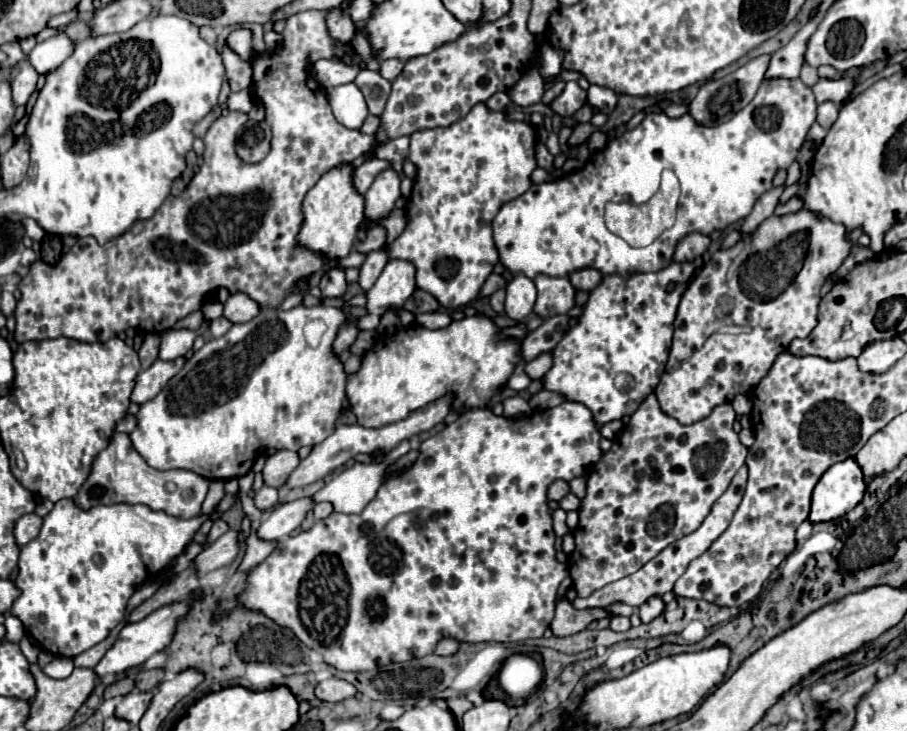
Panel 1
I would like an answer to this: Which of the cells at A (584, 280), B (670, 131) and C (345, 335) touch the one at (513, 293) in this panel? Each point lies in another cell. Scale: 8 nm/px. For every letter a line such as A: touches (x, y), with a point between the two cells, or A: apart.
A: apart
B: touches (523, 275)
C: apart

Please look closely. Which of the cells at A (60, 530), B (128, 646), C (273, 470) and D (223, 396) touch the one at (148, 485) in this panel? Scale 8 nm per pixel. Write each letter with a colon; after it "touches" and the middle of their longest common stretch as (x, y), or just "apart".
A: touches (135, 503)
B: apart
C: apart
D: touches (163, 469)

